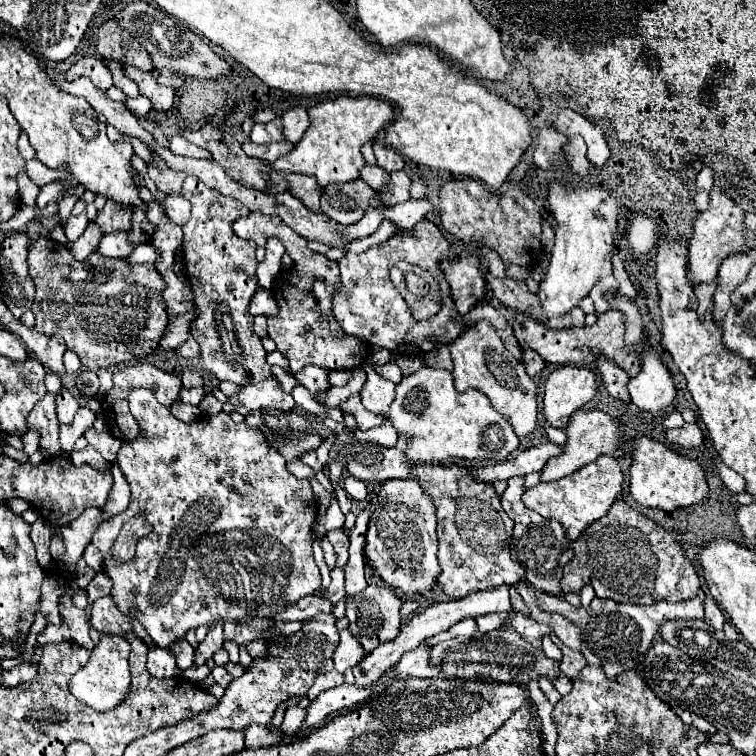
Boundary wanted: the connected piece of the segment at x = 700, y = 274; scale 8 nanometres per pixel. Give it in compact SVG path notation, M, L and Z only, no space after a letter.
M714 180L714 186L710 190L710 206L706 212L700 212L692 224L692 236L688 240L688 282L690 286L712 282L718 274L718 266L722 260L730 254L742 248L744 244L744 210L738 206L732 198L728 198L722 188L720 180Z

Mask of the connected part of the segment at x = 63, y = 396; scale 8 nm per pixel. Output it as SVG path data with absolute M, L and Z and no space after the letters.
M62 386L56 396L56 406L58 406L58 420L64 424L70 424L74 420L74 414L80 404L78 404L76 396L68 388Z

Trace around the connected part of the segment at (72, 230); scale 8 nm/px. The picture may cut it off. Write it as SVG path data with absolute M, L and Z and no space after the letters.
M78 200L74 210L72 210L72 214L68 216L68 220L64 224L64 236L68 238L68 242L78 240L82 236L82 232L86 230L86 226L88 226L88 218L86 218L86 210L84 208L86 208L86 202Z

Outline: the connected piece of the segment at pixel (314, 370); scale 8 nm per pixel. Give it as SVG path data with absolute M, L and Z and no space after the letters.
M304 366L300 372L294 374L294 378L298 382L302 382L310 394L318 394L318 392L324 392L330 388L330 382L328 382L328 372L324 368L318 368L318 366Z

